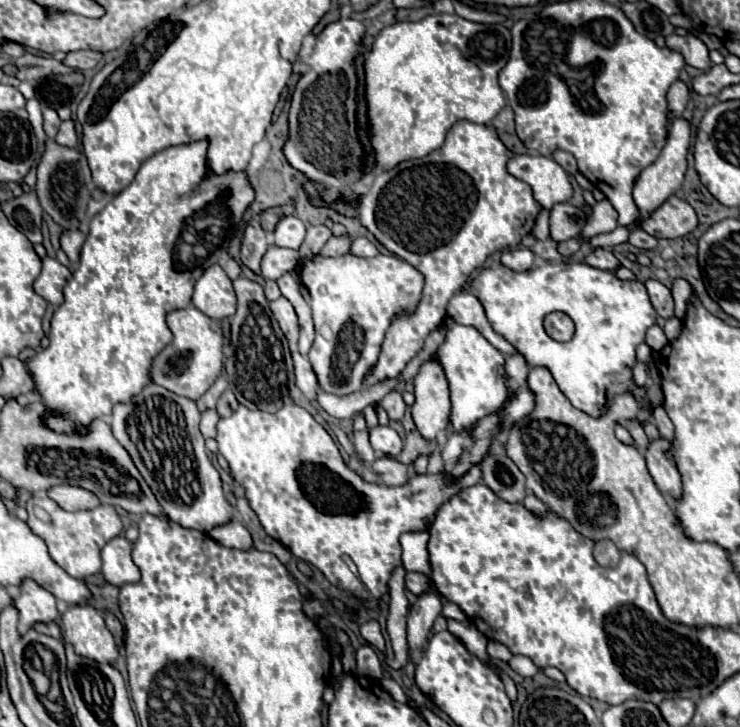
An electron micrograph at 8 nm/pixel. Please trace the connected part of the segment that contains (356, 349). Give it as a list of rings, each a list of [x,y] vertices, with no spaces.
[[[316,254],[302,260],[298,276],[312,298],[316,340],[308,356],[318,374],[320,388],[336,396],[358,392],[364,374],[378,360],[380,344],[394,316],[416,310],[424,290],[424,276],[412,264],[392,254],[378,254],[374,258],[354,254],[326,258]]]

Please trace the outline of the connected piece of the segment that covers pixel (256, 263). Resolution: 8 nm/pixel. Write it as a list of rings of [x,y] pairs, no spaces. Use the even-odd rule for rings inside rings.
[[[252,220],[246,226],[244,240],[242,240],[242,250],[240,250],[242,264],[246,268],[250,268],[254,274],[260,274],[260,264],[262,264],[262,258],[264,258],[266,250],[268,250],[266,232],[262,230],[260,220]]]

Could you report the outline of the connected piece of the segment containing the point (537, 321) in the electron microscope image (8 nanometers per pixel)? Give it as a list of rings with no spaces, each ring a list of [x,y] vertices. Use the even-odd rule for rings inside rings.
[[[542,262],[540,266],[526,272],[516,272],[500,264],[496,268],[480,270],[472,280],[470,290],[482,302],[494,332],[504,336],[526,358],[530,366],[548,368],[558,388],[572,402],[572,406],[590,416],[604,414],[606,404],[614,394],[632,388],[636,346],[644,342],[646,330],[656,324],[658,316],[642,282],[622,282],[614,276],[614,272],[592,268],[584,262]],[[554,310],[562,310],[574,320],[576,332],[570,342],[556,342],[546,334],[542,322]]]

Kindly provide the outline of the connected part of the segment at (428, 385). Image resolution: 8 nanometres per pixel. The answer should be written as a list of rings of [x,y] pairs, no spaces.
[[[436,358],[426,360],[412,382],[416,394],[416,402],[412,406],[414,424],[426,440],[434,440],[436,432],[448,426],[450,416],[448,382],[442,364]]]

